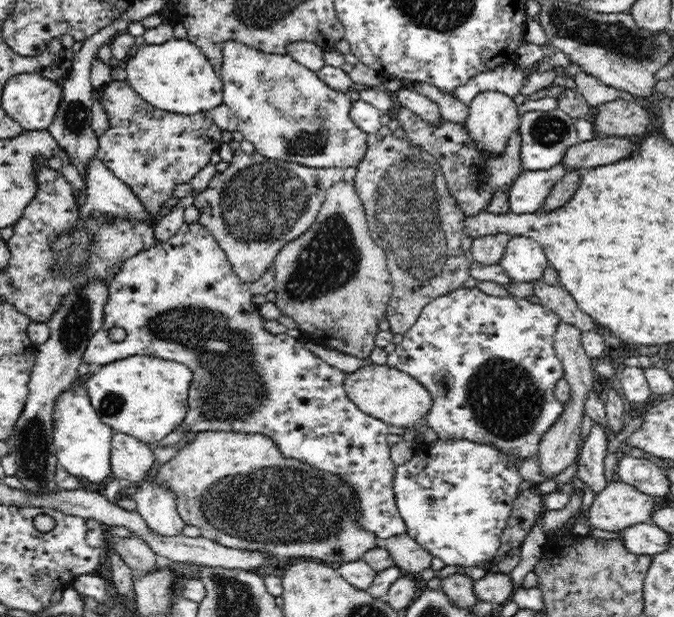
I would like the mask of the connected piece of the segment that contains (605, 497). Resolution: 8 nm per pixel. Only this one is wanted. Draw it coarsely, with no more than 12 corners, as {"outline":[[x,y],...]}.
{"outline":[[612,481],[585,520],[608,532],[648,523],[655,498]]}

